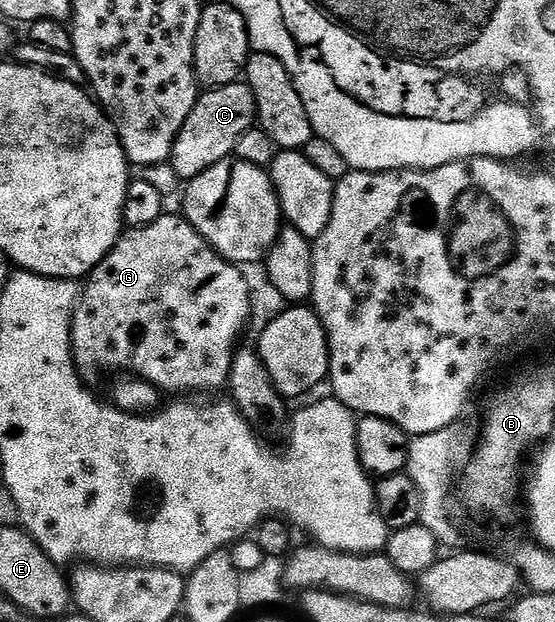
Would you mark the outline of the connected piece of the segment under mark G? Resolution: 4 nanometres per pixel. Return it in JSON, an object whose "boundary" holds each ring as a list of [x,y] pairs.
{"boundary":[[[165,212],[153,224],[145,224],[134,228],[124,229],[120,234],[117,244],[105,257],[91,269],[85,279],[76,304],[71,322],[71,356],[75,360],[75,368],[84,379],[90,380],[98,376],[102,370],[115,370],[111,372],[126,372],[128,375],[144,378],[152,382],[160,392],[171,393],[171,396],[199,396],[206,390],[223,390],[227,385],[231,360],[235,355],[239,337],[243,329],[248,329],[251,321],[251,305],[249,304],[249,288],[243,271],[236,263],[227,262],[215,249],[201,237],[186,218],[178,213]]]}

